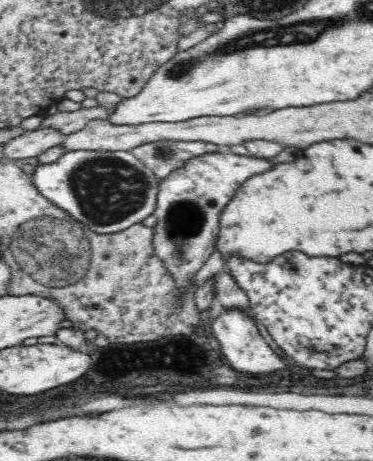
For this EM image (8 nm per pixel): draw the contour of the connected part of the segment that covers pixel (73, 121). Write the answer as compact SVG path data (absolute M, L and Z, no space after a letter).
M100 107L99 109L83 108L69 113L56 112L52 115L43 115L43 120L37 130L51 128L66 137L68 134L74 134L74 132L82 130L88 121L106 119L107 116L104 107Z

